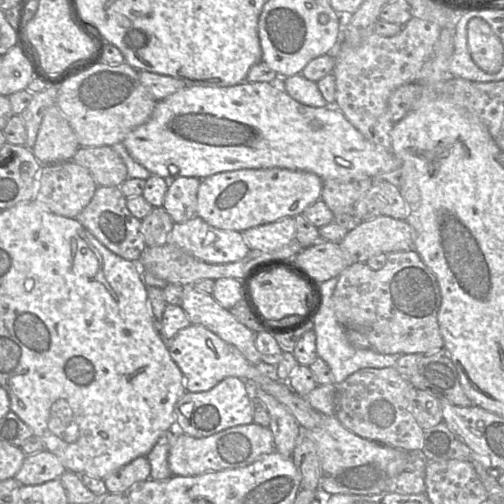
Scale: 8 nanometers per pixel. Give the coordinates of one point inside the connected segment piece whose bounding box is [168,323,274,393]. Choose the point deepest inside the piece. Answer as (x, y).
(204, 359)

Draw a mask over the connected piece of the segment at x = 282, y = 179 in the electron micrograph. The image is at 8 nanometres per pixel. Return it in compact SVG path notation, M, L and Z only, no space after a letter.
M284 168L239 169L220 172L200 180L196 216L218 229L238 232L276 222L282 218L302 215L309 206L321 199L324 187L324 180L312 172Z

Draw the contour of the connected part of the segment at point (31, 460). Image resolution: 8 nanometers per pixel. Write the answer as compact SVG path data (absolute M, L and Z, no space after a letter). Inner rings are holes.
M45 449L36 454L26 456L21 469L14 478L16 478L22 485L37 485L59 479L65 471L66 468L63 466L59 458Z

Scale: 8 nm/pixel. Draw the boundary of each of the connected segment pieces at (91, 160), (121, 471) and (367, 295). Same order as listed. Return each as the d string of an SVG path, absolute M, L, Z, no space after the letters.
M110 146L80 147L71 160L85 167L98 186L120 187L128 179L124 161Z
M140 456L122 466L105 479L110 494L127 494L129 490L150 479L151 466L148 458Z
M416 250L389 253L386 264L377 271L366 263L351 264L337 277L332 303L338 322L345 329L363 333L378 353L427 355L444 351L438 324L440 288Z

